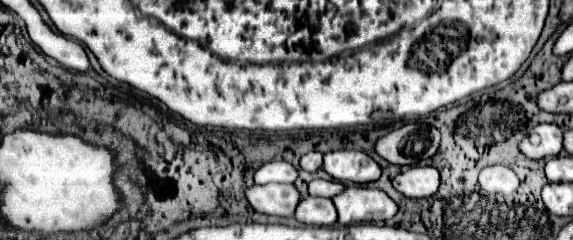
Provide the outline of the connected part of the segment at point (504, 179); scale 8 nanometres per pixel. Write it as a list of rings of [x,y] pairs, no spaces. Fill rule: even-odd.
[[[492,165],[480,171],[480,185],[484,191],[492,195],[510,195],[512,191],[518,189],[520,179],[516,173],[504,165]]]

